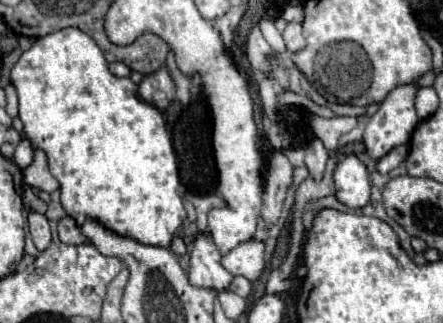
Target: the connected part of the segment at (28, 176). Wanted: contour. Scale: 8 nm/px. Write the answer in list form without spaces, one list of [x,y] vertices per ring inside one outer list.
[[[35,150],[33,162],[23,170],[23,182],[29,184],[29,186],[33,186],[33,188],[45,190],[45,192],[53,192],[53,190],[59,188],[59,182],[53,178],[53,174],[47,168],[45,152]]]

